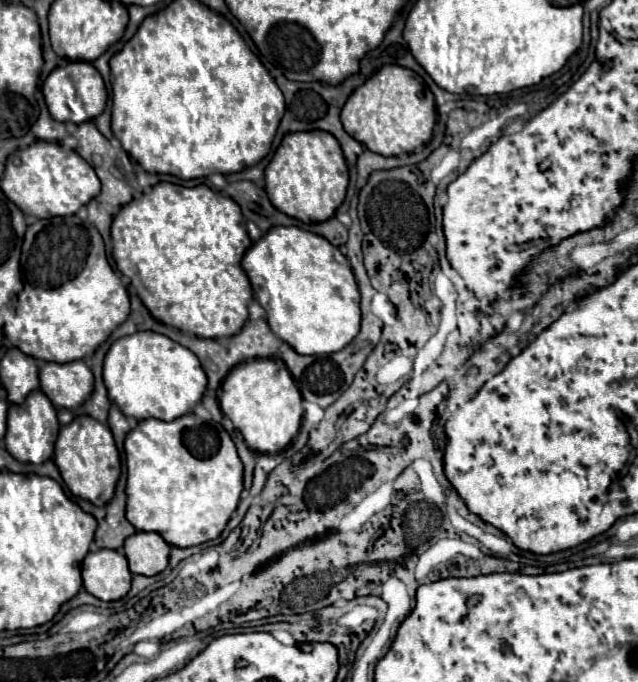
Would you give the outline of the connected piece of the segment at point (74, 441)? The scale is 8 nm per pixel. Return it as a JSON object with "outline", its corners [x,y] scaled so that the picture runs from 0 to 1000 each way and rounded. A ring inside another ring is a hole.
{"outline":[[[133,607],[118,610],[111,622],[96,625],[83,674],[114,727],[143,733],[149,742],[161,742],[161,736],[177,730],[180,710],[190,695],[190,674],[168,622]]]}

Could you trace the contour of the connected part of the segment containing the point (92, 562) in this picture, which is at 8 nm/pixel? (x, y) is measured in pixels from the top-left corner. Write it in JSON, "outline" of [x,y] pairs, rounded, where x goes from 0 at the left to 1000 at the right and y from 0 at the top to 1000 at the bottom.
{"outline":[[[183,806],[139,809],[127,827],[127,842],[136,868],[165,883],[193,877],[205,862],[199,821]]]}

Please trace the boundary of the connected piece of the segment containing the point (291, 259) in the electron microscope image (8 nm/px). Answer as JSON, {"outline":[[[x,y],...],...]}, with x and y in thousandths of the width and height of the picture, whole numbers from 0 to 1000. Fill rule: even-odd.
{"outline":[[[428,331],[387,367],[378,390],[393,411],[403,443],[415,455],[422,481],[469,519],[519,519],[560,493],[566,472],[560,413],[547,381],[513,349],[466,331]]]}

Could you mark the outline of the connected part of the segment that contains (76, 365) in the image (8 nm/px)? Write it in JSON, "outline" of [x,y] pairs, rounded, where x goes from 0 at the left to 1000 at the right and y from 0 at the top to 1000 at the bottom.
{"outline":[[[130,528],[89,534],[71,531],[61,545],[64,572],[86,589],[86,595],[121,598],[146,575],[146,548]]]}

